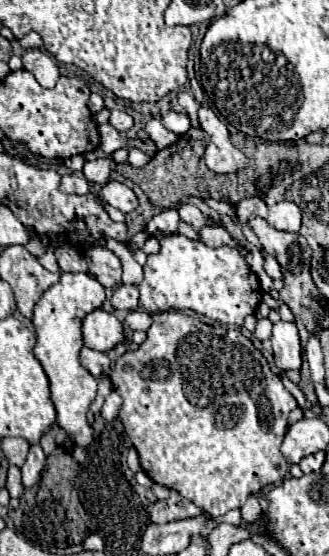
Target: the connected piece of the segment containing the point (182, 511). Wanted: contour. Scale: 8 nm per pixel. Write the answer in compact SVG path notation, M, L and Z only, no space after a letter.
M171 492L167 500L157 500L147 506L149 520L153 524L167 524L173 520L185 520L193 516L201 516L203 510L197 508L193 502L185 500L179 492Z

